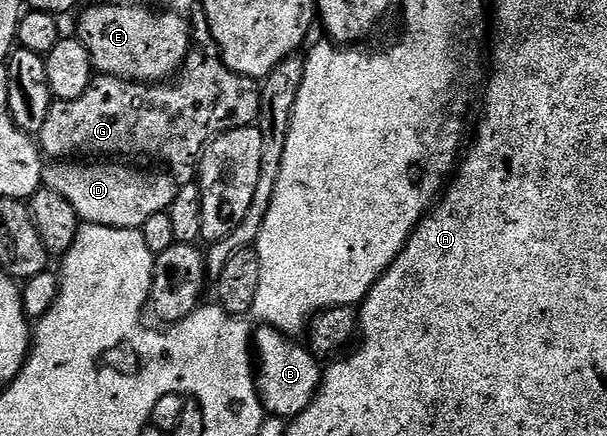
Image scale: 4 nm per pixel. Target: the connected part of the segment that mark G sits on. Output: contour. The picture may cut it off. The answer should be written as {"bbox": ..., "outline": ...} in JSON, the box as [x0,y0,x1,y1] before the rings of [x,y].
{"bbox":[36,53,262,171],"outline":[[[191,53],[187,57],[180,73],[169,84],[128,82],[124,78],[98,76],[91,81],[90,87],[84,92],[84,96],[80,96],[76,100],[68,100],[67,102],[55,101],[44,120],[44,128],[37,131],[36,134],[36,141],[43,155],[50,160],[134,160],[130,158],[143,158],[146,162],[159,162],[162,165],[159,167],[169,168],[171,171],[186,170],[189,166],[191,169],[197,163],[202,151],[205,150],[207,142],[217,138],[219,134],[226,134],[229,130],[253,127],[259,121],[262,109],[259,83],[253,78],[245,78],[242,74],[232,72],[222,63],[221,57],[211,54]]]}

